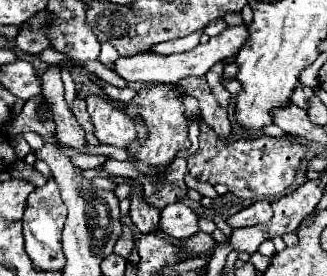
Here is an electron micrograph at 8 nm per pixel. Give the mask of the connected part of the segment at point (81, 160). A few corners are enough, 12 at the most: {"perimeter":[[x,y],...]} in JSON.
{"perimeter":[[62,145],[82,169],[102,169],[108,155],[80,155]]}

